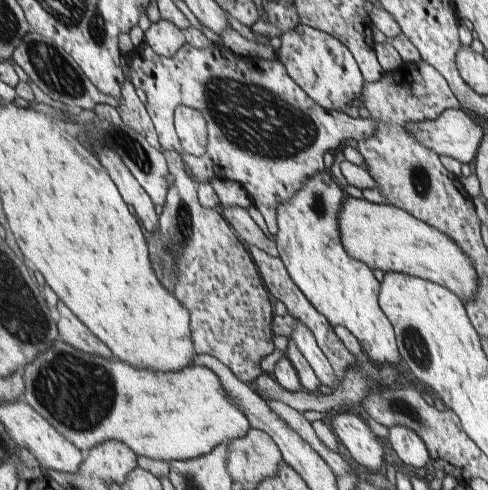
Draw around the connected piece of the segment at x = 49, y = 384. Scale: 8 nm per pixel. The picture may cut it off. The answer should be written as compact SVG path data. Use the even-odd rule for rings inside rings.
M55 341L53 347L42 352L21 370L25 380L23 400L44 416L78 449L90 450L106 440L118 440L126 444L138 456L153 460L187 460L213 452L220 444L244 438L250 428L249 417L238 402L230 396L225 382L210 368L192 365L176 372L142 370L114 357L112 360L98 358L65 341Z

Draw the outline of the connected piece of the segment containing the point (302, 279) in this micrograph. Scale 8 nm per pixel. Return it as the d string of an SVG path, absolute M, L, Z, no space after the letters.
M325 170L306 180L302 188L296 192L296 196L292 196L288 202L282 202L277 209L277 232L274 234L279 257L284 262L290 277L293 278L294 284L309 298L310 304L334 326L337 324L344 326L350 334L353 334L360 342L362 351L368 356L370 363L376 367L382 364L398 365L401 354L394 328L392 328L393 324L390 324L389 317L381 306L378 306L380 284L374 278L372 268L354 257L342 241L341 218L339 217L344 208L342 198L344 194L340 186L332 180L330 174L326 174Z

